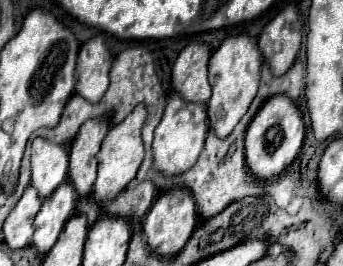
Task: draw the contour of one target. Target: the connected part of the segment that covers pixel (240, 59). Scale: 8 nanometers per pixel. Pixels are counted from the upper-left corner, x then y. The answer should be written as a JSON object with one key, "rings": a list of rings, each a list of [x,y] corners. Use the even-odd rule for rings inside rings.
{"rings":[[[246,34],[226,38],[222,46],[212,54],[208,74],[212,84],[212,98],[208,100],[208,120],[210,128],[216,132],[218,138],[230,136],[234,126],[240,122],[240,118],[248,112],[248,106],[252,104],[252,98],[258,92],[258,80],[260,80],[260,66],[262,66],[262,54]]]}

